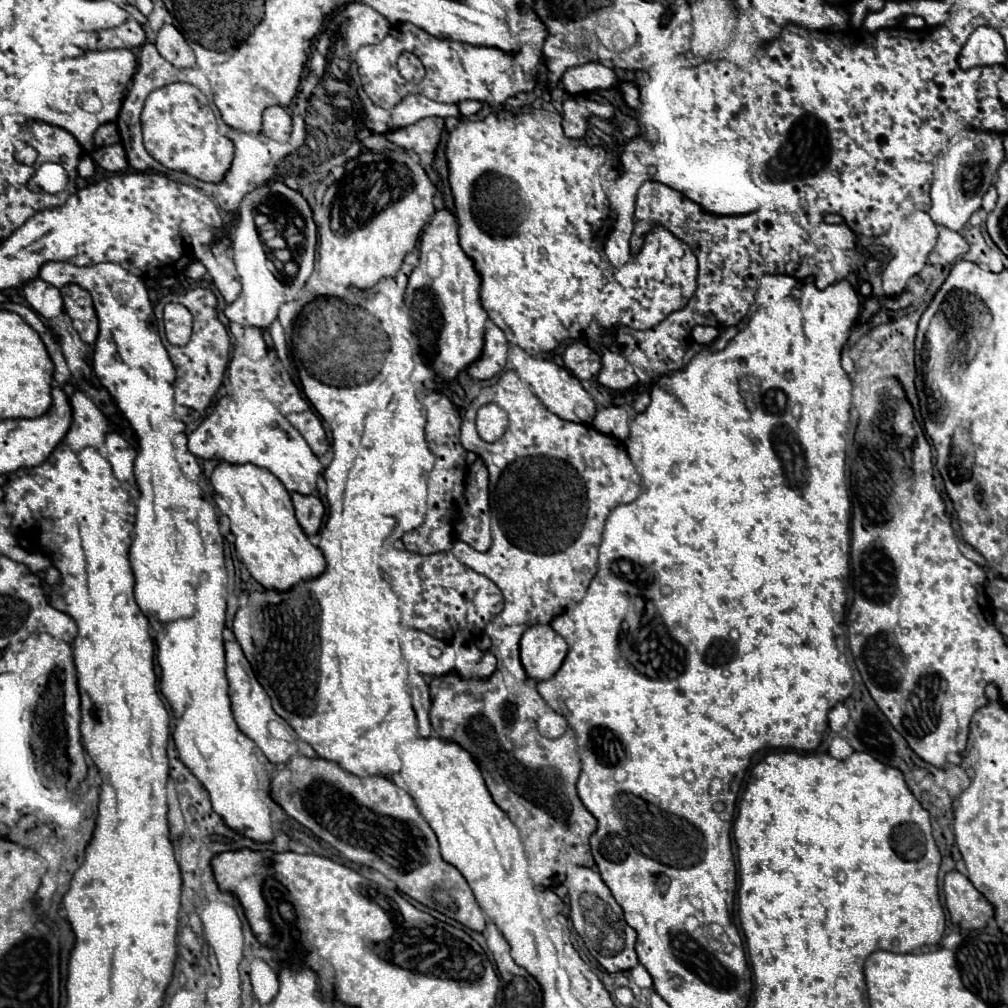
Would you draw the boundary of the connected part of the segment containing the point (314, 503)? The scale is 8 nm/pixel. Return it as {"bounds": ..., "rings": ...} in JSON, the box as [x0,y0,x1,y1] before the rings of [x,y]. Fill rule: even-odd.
{"bounds":[293,494,325,534],"rings":[[[293,494],[293,504],[297,512],[297,520],[305,528],[307,534],[319,534],[325,518],[325,506],[319,496],[303,496],[303,494]]]}

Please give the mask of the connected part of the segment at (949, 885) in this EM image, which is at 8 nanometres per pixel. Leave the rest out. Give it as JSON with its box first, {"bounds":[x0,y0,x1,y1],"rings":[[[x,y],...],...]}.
{"bounds":[945,872,993,928],"rings":[[[949,872],[945,876],[945,906],[951,922],[959,928],[983,928],[985,920],[993,914],[991,904],[973,888],[967,876]]]}

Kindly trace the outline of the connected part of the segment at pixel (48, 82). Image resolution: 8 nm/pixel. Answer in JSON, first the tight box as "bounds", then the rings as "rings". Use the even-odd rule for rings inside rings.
{"bounds":[21,48,137,148],"rings":[[[129,48],[85,52],[85,56],[81,58],[61,60],[47,70],[27,74],[21,80],[23,84],[21,108],[25,110],[25,114],[31,116],[31,120],[57,126],[69,132],[79,142],[81,148],[87,148],[87,144],[91,144],[93,132],[101,124],[113,122],[117,118],[121,110],[121,98],[125,96],[127,86],[133,80],[135,72],[137,56]]]}

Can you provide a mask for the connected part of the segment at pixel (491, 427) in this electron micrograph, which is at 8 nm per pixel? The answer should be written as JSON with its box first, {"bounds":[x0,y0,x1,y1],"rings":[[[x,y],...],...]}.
{"bounds":[477,406,507,442],"rings":[[[487,406],[477,410],[477,432],[485,442],[495,442],[507,430],[507,414],[489,414]]]}

